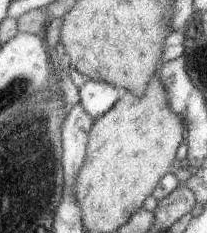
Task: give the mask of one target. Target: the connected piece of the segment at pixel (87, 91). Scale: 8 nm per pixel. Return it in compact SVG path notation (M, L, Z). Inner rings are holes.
M87 80L78 88L78 103L94 119L109 111L125 92L104 81Z

